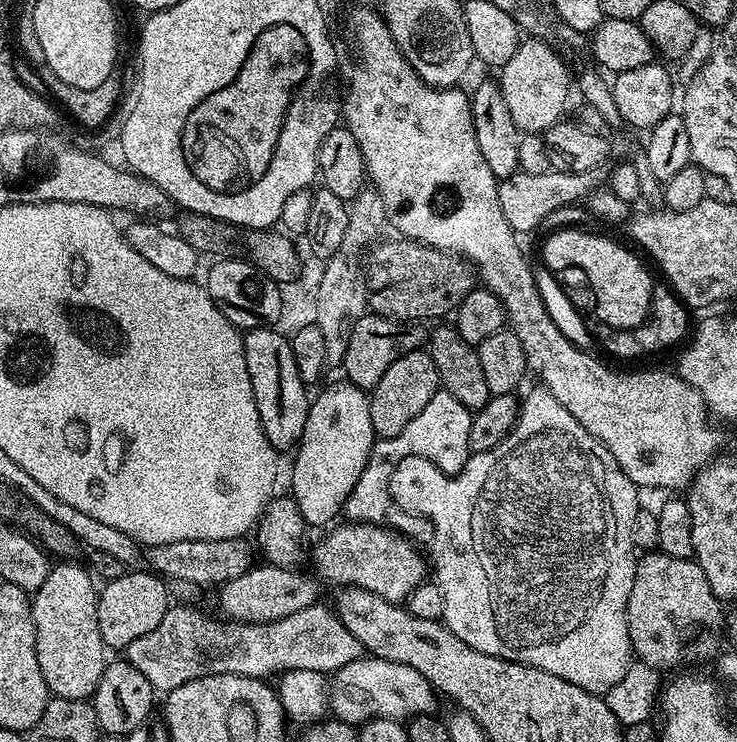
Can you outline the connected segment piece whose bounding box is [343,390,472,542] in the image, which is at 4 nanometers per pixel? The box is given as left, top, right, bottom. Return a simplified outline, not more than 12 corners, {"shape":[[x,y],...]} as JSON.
{"shape":[[436,392],[402,434],[373,443],[343,515],[413,542],[432,522],[388,493],[395,464],[426,458],[448,477],[470,455],[472,412]]}

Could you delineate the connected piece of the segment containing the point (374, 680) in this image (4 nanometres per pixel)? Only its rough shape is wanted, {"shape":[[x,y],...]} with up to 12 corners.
{"shape":[[365,655],[328,689],[335,719],[407,722],[435,713],[414,666]]}

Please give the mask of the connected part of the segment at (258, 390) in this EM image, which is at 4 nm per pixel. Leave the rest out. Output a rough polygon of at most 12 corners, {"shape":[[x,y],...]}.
{"shape":[[247,329],[244,357],[262,430],[277,453],[300,443],[310,395],[291,339]]}

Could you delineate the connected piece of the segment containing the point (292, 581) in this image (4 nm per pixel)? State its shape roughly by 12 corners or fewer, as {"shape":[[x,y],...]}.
{"shape":[[267,562],[218,588],[229,620],[265,624],[317,603],[292,568]]}

